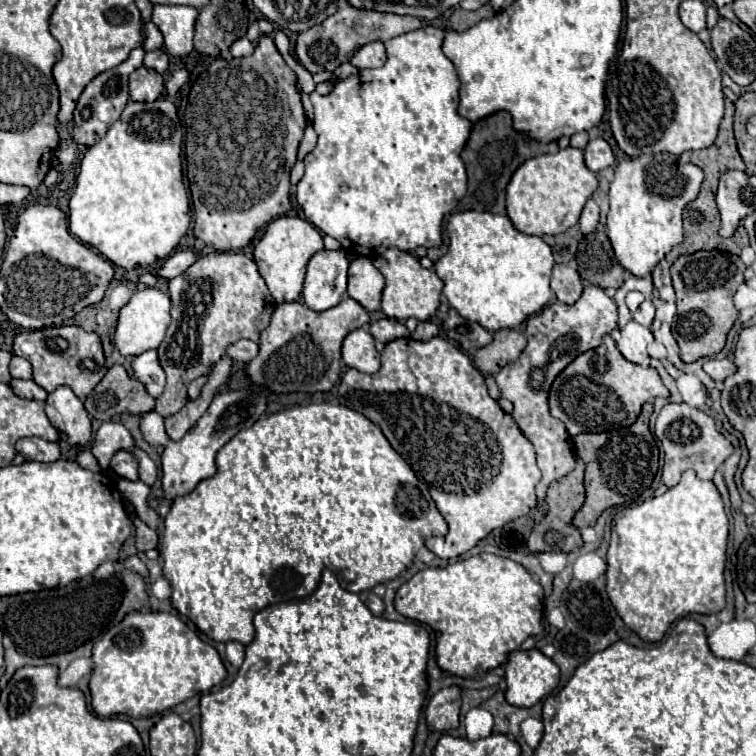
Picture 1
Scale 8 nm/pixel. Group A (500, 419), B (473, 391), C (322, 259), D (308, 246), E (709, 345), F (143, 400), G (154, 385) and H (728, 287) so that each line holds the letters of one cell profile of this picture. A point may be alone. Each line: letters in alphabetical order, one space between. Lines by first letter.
A B
C
D
E H
F
G

